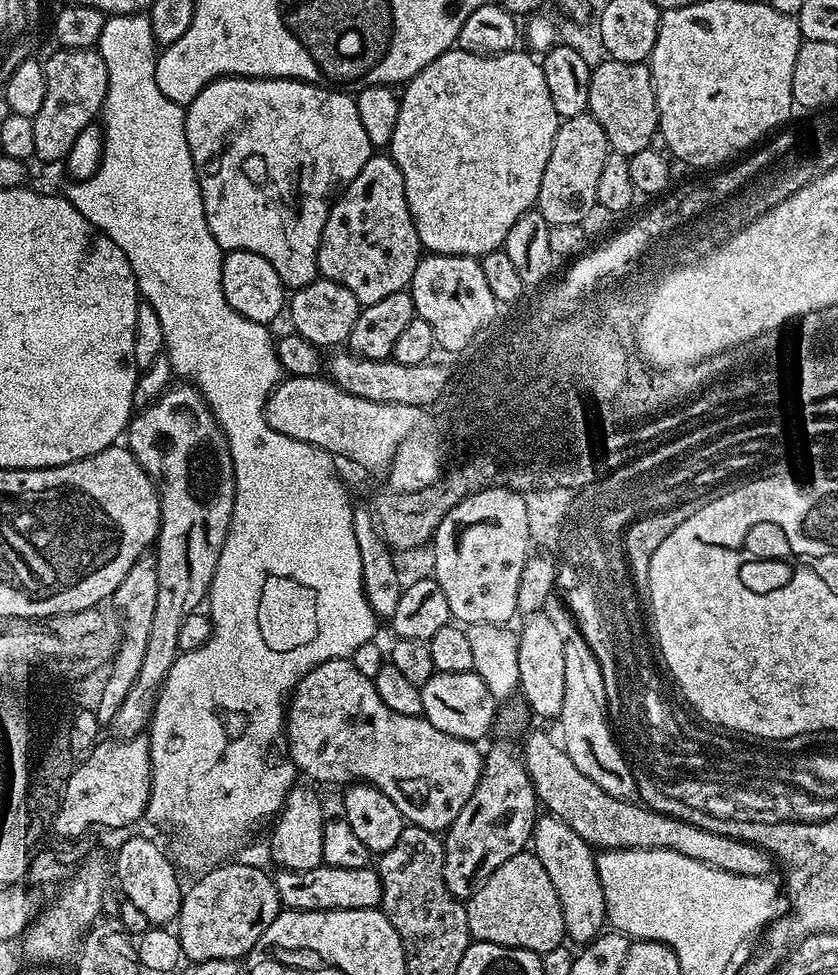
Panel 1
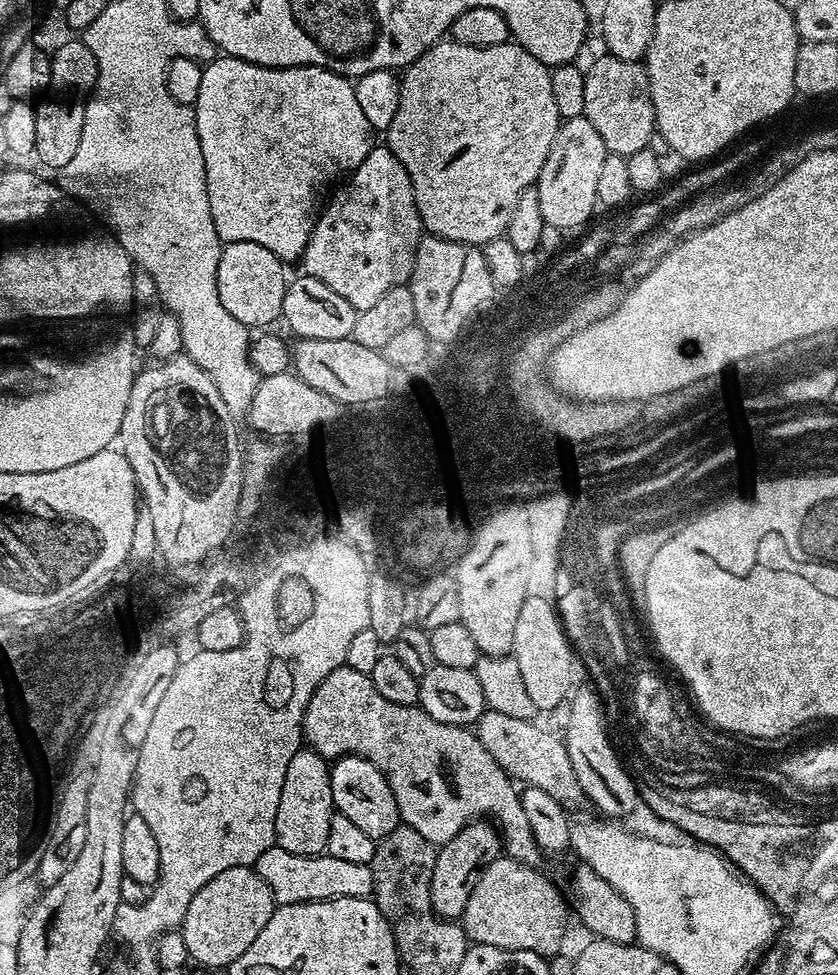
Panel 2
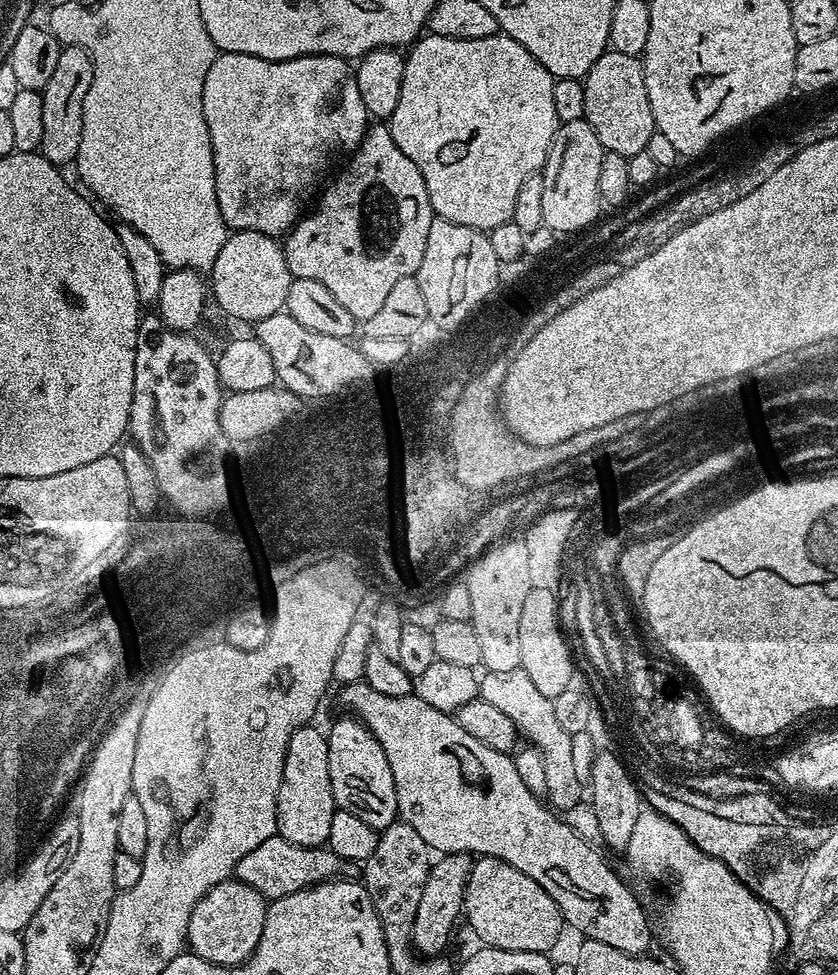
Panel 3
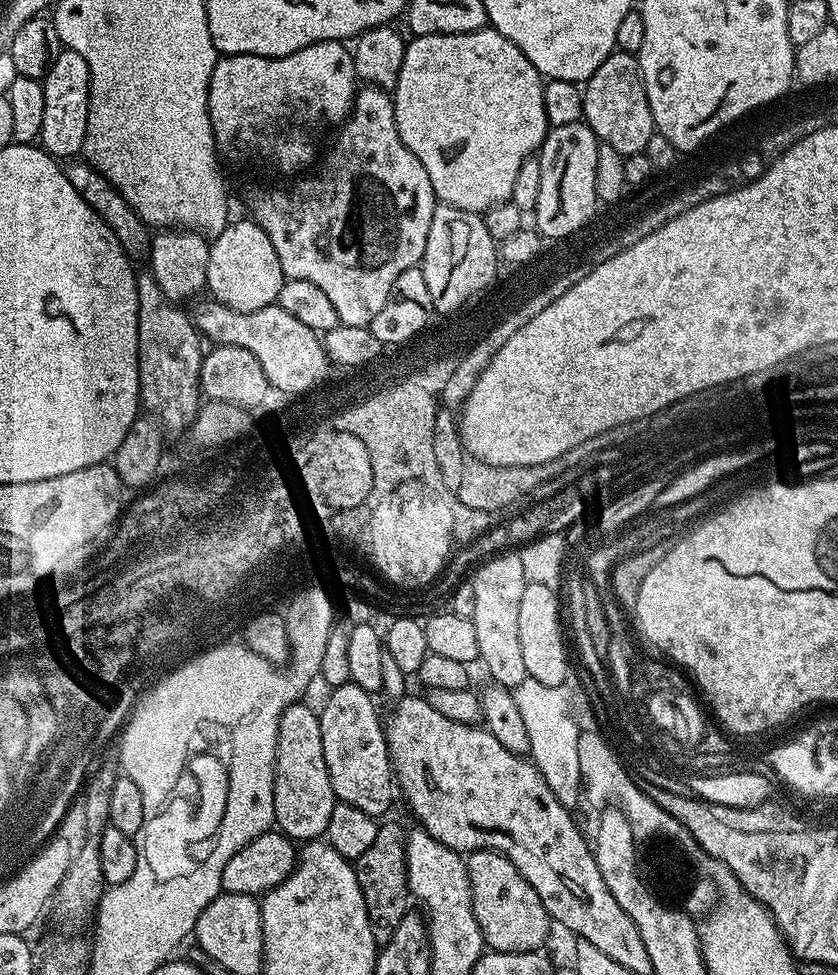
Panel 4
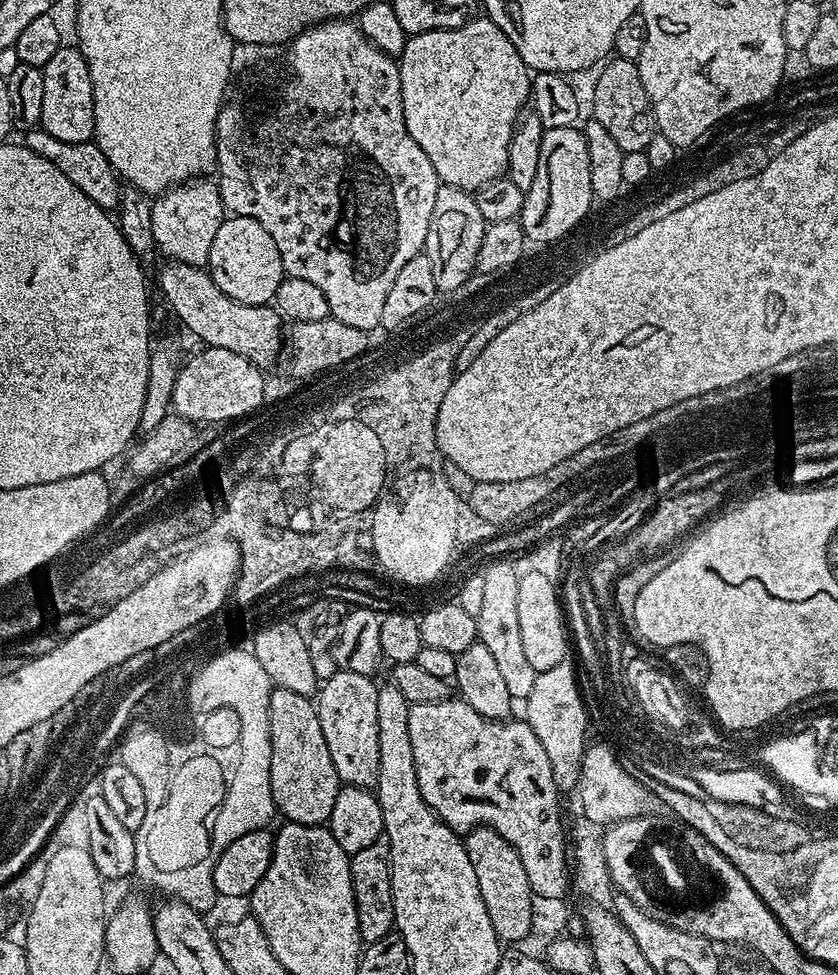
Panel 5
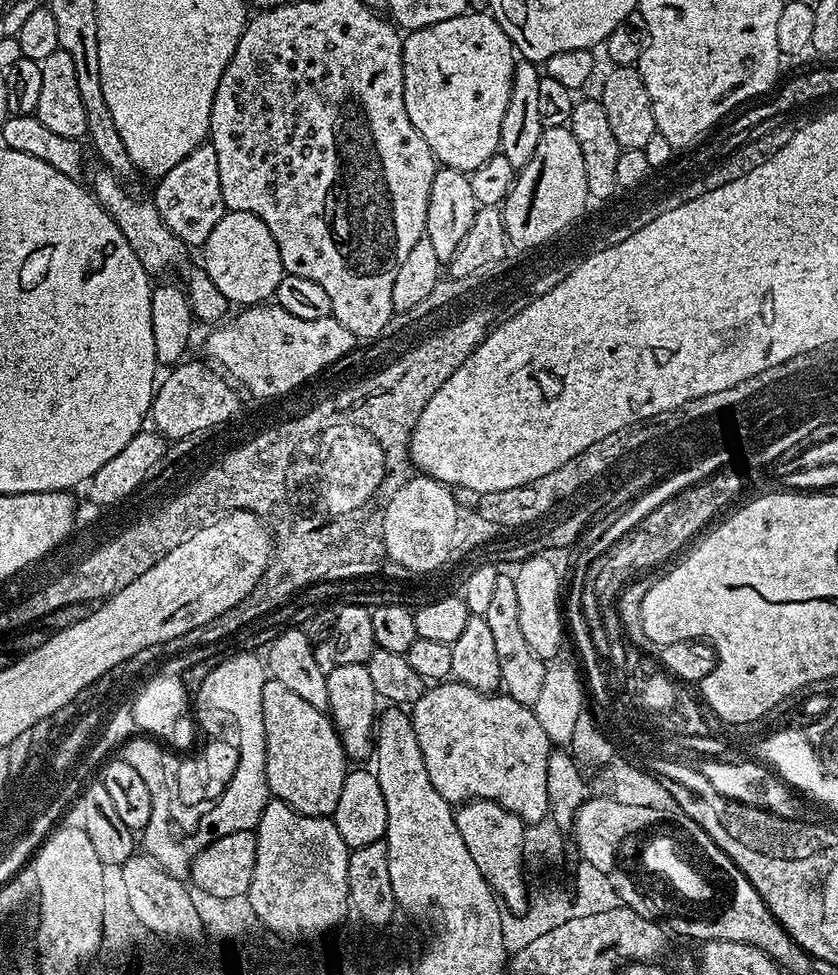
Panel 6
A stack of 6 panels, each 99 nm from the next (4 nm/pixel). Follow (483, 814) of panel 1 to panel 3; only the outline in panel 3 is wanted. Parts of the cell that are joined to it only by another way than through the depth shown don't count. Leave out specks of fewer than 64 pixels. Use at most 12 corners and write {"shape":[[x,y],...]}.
{"shape":[[449,852],[428,869],[412,927],[423,957],[445,951],[474,863]]}

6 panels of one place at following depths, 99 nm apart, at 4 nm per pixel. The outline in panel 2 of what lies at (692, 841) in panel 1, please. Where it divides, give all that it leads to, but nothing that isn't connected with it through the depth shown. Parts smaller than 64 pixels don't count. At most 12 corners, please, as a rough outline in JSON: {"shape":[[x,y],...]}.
{"shape":[[486,710],[478,742],[513,781],[564,809],[586,797],[564,737]]}

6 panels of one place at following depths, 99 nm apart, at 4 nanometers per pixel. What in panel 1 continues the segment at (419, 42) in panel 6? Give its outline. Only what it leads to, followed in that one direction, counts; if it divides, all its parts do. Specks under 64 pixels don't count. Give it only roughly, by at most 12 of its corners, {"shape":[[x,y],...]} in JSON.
{"shape":[[453,47],[390,155],[429,253],[503,249],[562,117],[541,61]]}

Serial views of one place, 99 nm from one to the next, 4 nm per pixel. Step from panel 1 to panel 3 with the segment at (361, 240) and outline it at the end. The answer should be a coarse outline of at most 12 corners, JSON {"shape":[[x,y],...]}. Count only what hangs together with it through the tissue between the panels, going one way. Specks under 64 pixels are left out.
{"shape":[[373,123],[283,237],[357,322],[415,276],[434,213]]}

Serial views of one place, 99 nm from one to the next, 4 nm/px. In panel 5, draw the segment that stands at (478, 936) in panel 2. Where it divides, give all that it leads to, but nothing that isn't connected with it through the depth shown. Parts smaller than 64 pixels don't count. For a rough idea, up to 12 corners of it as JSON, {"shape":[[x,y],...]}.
{"shape":[[498,830],[463,841],[504,942],[533,931],[526,866]]}

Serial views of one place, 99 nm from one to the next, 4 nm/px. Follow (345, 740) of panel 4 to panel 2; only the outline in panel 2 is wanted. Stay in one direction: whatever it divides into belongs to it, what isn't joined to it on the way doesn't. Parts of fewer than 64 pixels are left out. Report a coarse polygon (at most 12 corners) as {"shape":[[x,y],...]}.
{"shape":[[361,756],[330,768],[332,803],[377,842],[402,821],[390,782]]}

